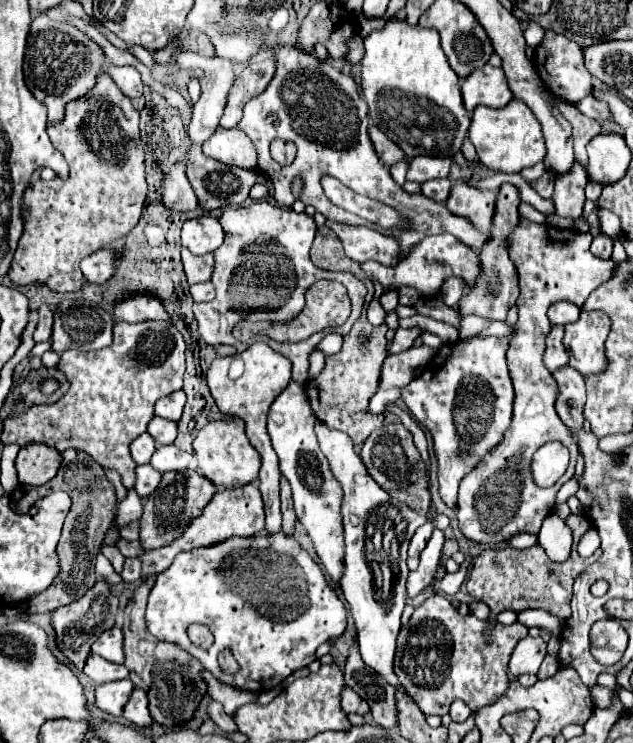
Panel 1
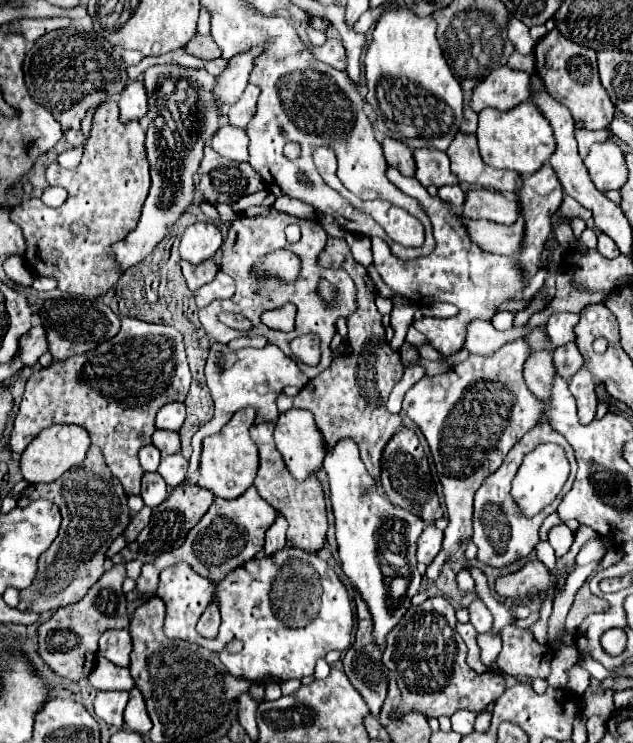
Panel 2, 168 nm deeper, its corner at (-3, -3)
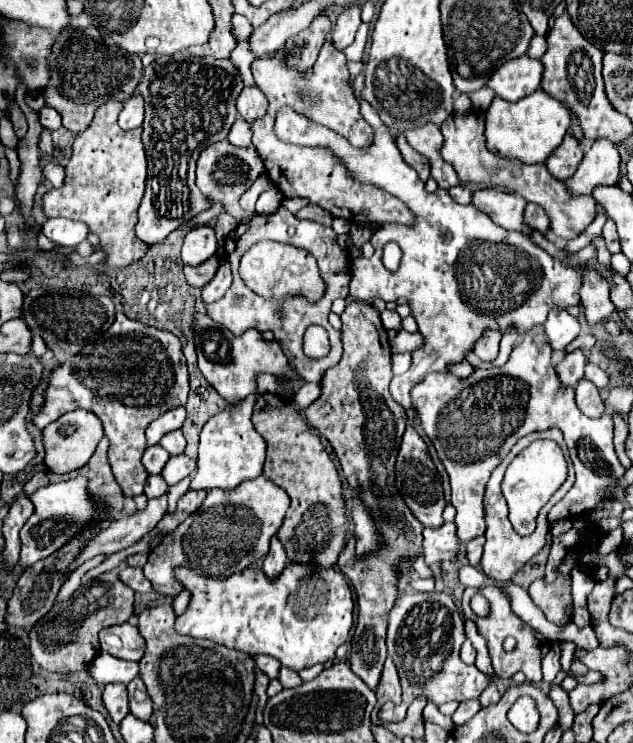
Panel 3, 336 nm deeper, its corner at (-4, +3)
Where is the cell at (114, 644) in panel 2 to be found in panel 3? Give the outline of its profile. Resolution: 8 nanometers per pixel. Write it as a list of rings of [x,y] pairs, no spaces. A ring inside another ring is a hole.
[[[132,624],[110,626],[100,632],[100,648],[120,660],[138,662],[144,654],[144,638]]]

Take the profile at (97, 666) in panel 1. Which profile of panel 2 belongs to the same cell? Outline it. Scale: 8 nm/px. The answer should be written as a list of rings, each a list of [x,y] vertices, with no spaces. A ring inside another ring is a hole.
[[[99,656],[93,672],[89,674],[89,682],[95,690],[127,690],[127,686],[135,686],[127,668],[115,666],[107,658]]]

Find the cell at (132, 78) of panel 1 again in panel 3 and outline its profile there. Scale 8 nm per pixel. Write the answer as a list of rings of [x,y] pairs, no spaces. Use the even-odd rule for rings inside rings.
[[[132,94],[126,102],[124,102],[124,110],[120,112],[118,124],[122,130],[132,130],[138,128],[144,120],[144,102],[140,94]]]

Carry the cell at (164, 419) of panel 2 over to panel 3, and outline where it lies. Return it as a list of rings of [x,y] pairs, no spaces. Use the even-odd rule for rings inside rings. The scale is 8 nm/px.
[[[178,406],[174,410],[168,410],[168,414],[162,414],[158,416],[154,422],[150,422],[150,426],[146,428],[146,440],[148,440],[148,446],[152,444],[158,444],[158,440],[172,432],[172,430],[178,430],[182,424],[184,424],[184,418],[186,418],[186,408],[184,406]]]

